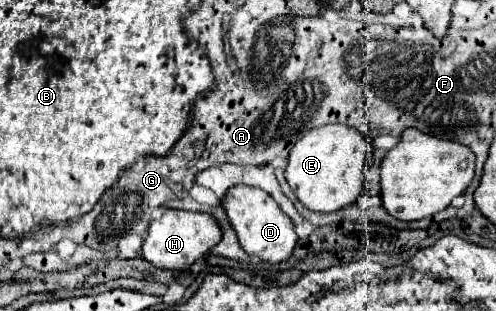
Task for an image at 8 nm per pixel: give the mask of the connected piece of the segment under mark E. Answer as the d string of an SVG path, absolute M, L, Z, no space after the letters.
M327 124L309 130L291 150L285 178L297 198L315 212L335 212L353 204L365 188L365 170L371 166L371 140L357 128L345 124Z

